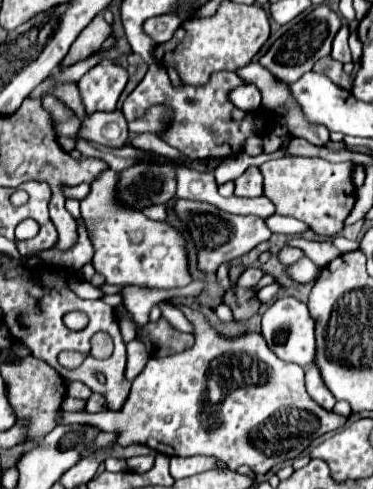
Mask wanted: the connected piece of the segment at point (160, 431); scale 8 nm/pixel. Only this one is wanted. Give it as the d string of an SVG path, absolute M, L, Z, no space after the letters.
M182 307L186 319L196 327L196 345L188 351L170 357L152 357L144 371L132 381L130 395L120 411L100 411L100 413L62 413L60 423L90 423L102 431L120 431L120 443L132 445L140 443L164 455L192 457L208 455L226 463L228 469L236 471L240 465L248 465L254 473L268 473L274 465L296 459L316 435L326 431L336 431L346 423L342 415L324 411L318 403L310 399L304 387L304 369L296 363L286 363L268 349L266 341L258 333L246 333L240 339L222 339L210 329L206 319Z

